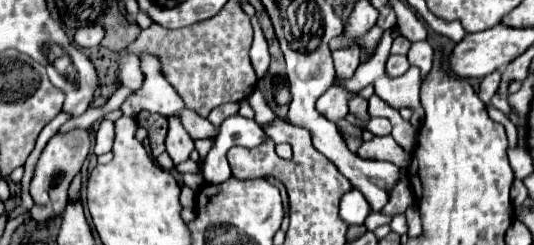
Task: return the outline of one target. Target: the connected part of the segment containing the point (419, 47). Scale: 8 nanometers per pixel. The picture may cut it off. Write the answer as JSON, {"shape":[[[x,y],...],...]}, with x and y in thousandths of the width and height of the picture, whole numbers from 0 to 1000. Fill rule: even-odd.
{"shape":[[[801,163],[772,176],[766,200],[764,249],[787,282],[790,331],[809,278],[811,229],[813,204]]]}

